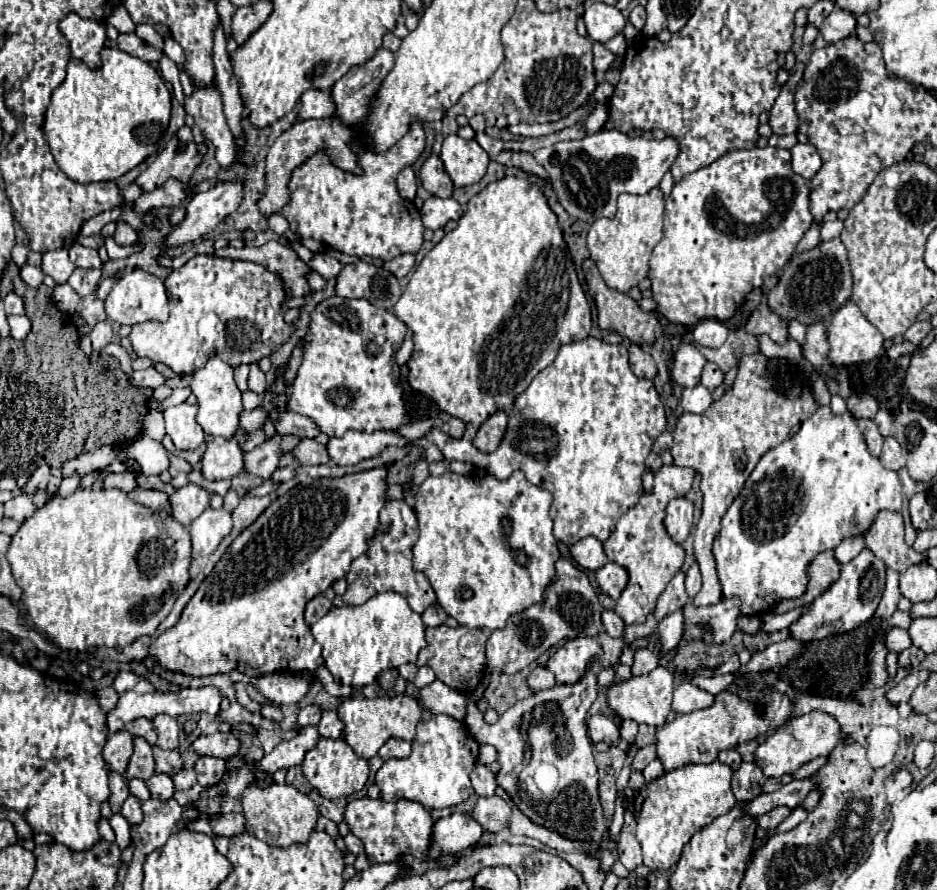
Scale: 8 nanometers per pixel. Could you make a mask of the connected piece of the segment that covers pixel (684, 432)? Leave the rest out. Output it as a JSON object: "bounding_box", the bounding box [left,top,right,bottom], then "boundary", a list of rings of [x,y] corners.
{"bounding_box":[670,353,818,607],"boundary":[[[762,353],[744,355],[738,363],[738,375],[732,387],[720,399],[716,399],[704,415],[682,413],[674,425],[674,445],[670,449],[674,465],[692,467],[702,475],[700,489],[704,493],[704,505],[694,535],[694,557],[702,573],[702,589],[694,597],[694,605],[698,607],[714,605],[722,599],[712,555],[712,541],[720,529],[720,519],[724,517],[726,509],[744,487],[744,481],[760,457],[788,439],[794,427],[798,427],[818,409],[818,401],[810,389],[810,383],[800,373],[792,375],[792,383],[784,393],[778,387],[776,375],[768,371],[768,365],[770,359]]]}

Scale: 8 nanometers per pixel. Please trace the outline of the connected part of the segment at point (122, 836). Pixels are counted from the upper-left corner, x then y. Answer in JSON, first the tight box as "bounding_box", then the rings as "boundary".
{"bounding_box":[110,815,130,849],"boundary":[[[114,815],[110,819],[110,827],[116,833],[116,843],[120,849],[126,849],[130,845],[130,823],[122,815]]]}

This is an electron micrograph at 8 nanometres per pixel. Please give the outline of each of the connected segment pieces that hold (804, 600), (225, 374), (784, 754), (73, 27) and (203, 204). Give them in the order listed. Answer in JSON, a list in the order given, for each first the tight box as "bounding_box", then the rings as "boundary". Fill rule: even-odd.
[{"bounding_box":[774,551,840,613],"boundary":[[[824,551],[820,553],[812,565],[810,565],[810,583],[808,589],[802,597],[798,599],[784,599],[776,605],[774,613],[786,613],[804,605],[810,605],[812,599],[820,597],[832,583],[836,583],[836,579],[840,577],[840,563],[834,557],[834,551]]]},{"bounding_box":[192,357,242,439],"boundary":[[[212,357],[202,369],[194,371],[192,393],[198,399],[198,415],[196,421],[204,429],[206,435],[222,435],[224,439],[232,439],[240,427],[240,411],[242,411],[242,393],[234,383],[234,369],[218,357]]]},{"bounding_box":[754,713,840,777],"boundary":[[[806,713],[802,717],[790,719],[786,725],[778,727],[774,733],[770,733],[754,751],[754,763],[764,771],[766,777],[782,777],[794,773],[798,767],[804,763],[816,759],[816,757],[826,757],[838,743],[840,739],[840,725],[834,717],[826,713]]]},{"bounding_box":[60,13,106,69],"boundary":[[[70,13],[62,23],[60,31],[70,43],[72,57],[84,61],[90,69],[100,67],[100,51],[106,41],[106,25],[100,21],[82,19],[76,13]]]},{"bounding_box":[166,181,244,245],"boundary":[[[222,181],[204,193],[196,193],[188,207],[186,219],[176,225],[166,245],[182,245],[210,233],[224,217],[234,213],[244,199],[244,181]]]}]

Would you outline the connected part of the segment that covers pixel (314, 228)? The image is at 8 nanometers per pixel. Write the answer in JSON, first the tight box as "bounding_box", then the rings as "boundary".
{"bounding_box":[284,123,426,261],"boundary":[[[412,123],[408,135],[380,155],[364,149],[358,141],[352,149],[364,167],[362,175],[340,171],[324,153],[310,157],[304,165],[294,169],[290,179],[292,201],[284,207],[290,229],[300,237],[316,239],[330,249],[356,257],[390,261],[404,253],[418,253],[424,243],[424,225],[416,205],[398,195],[396,175],[420,157],[424,145],[426,139],[420,123]]]}

